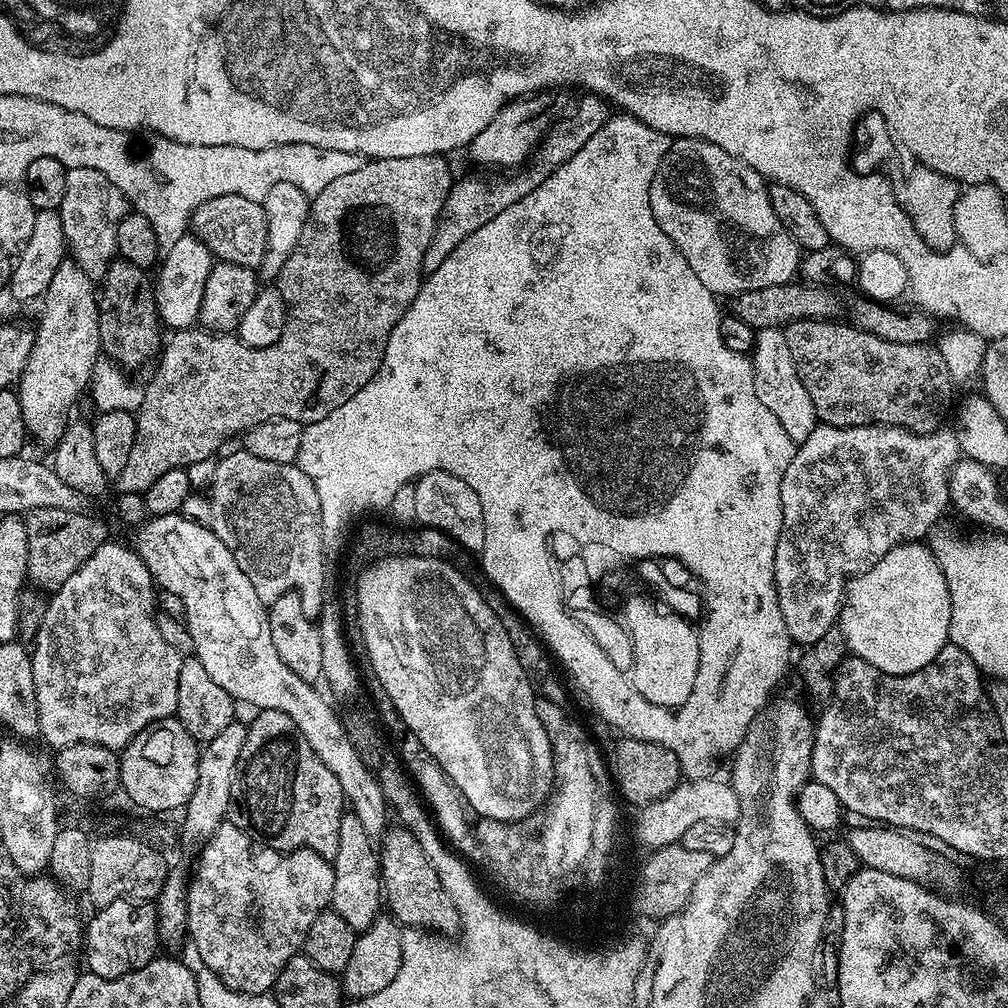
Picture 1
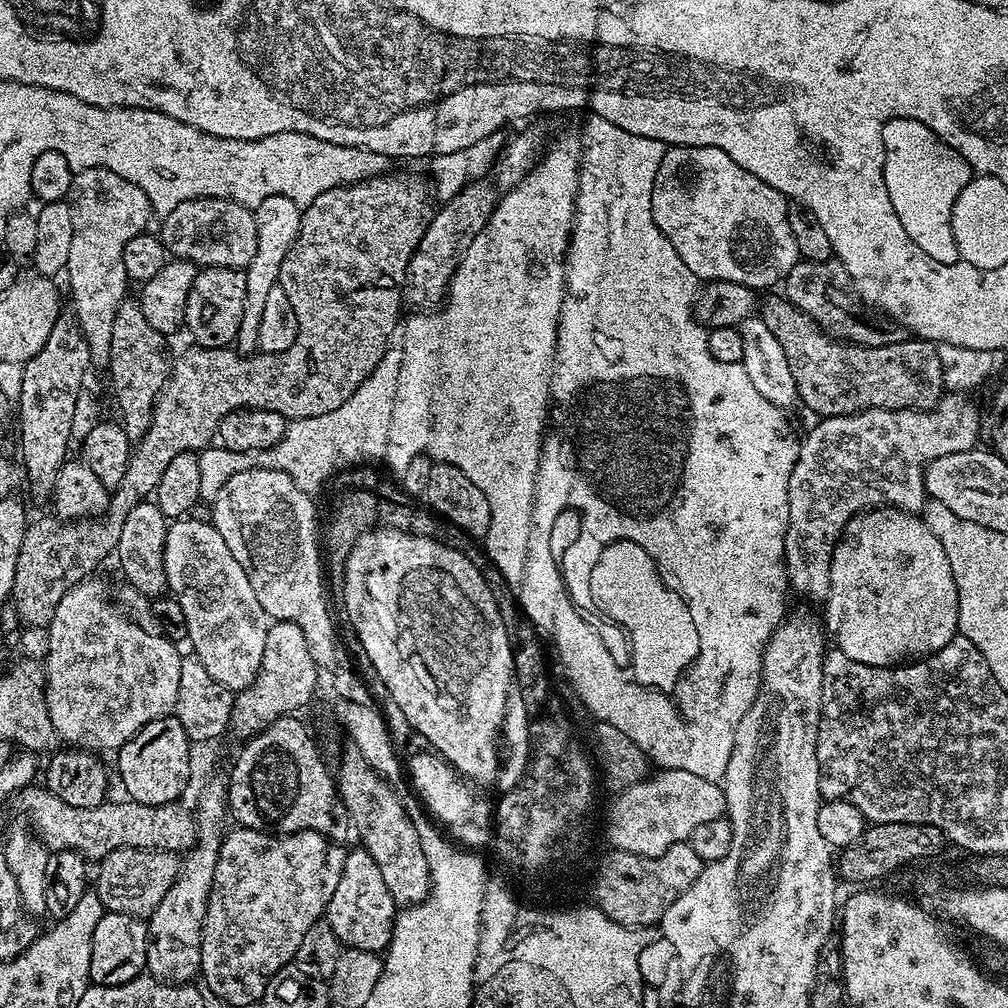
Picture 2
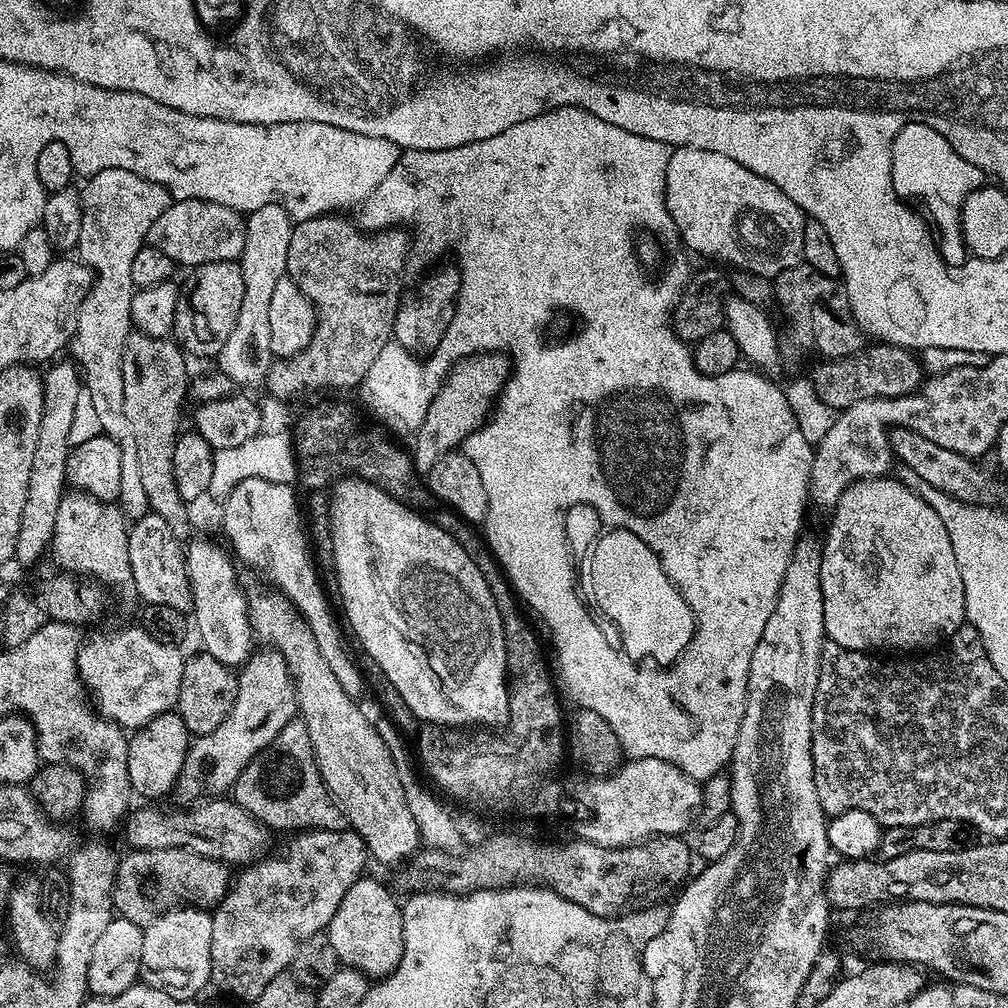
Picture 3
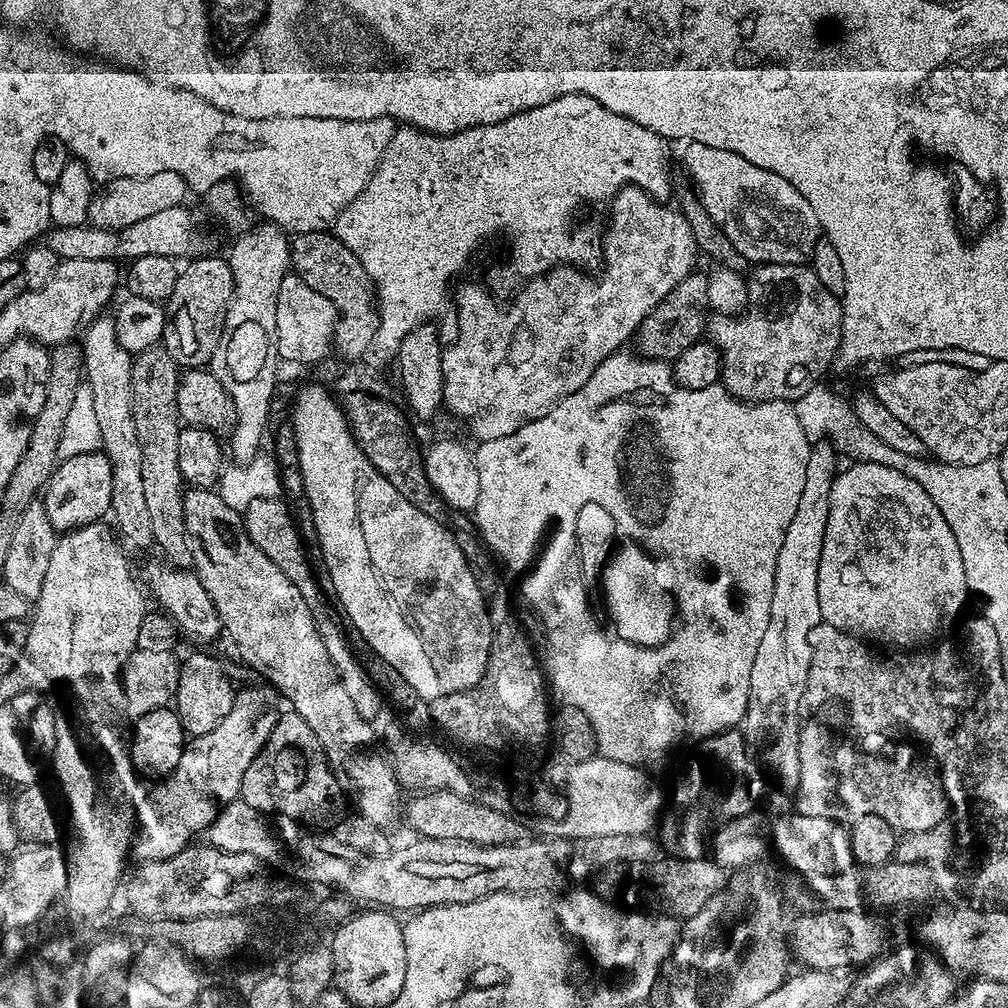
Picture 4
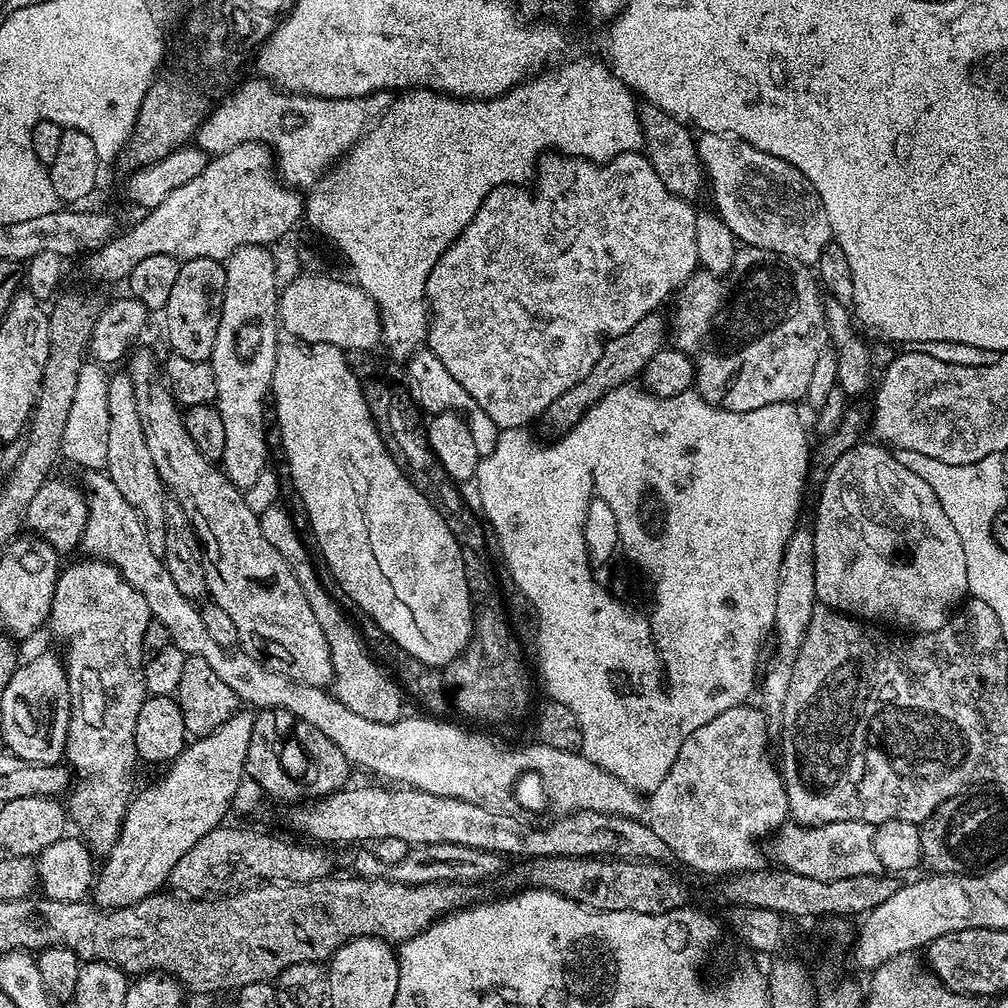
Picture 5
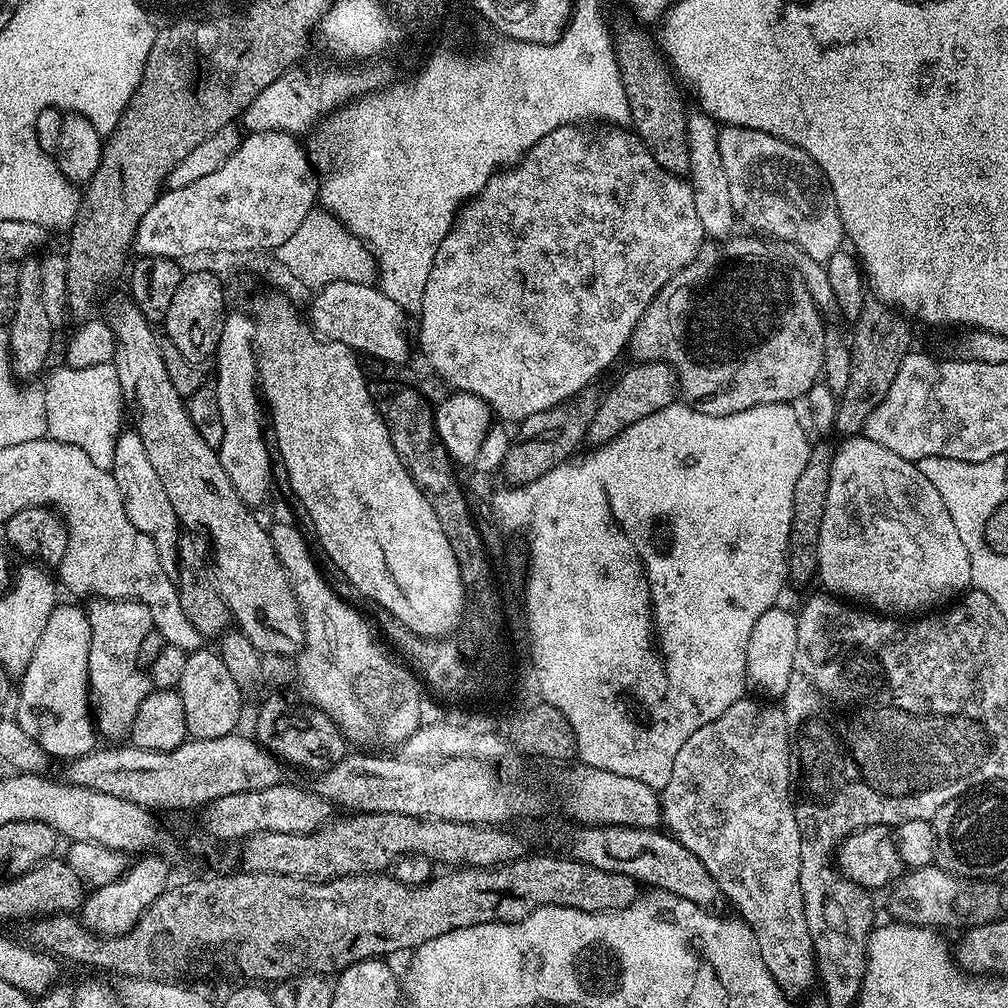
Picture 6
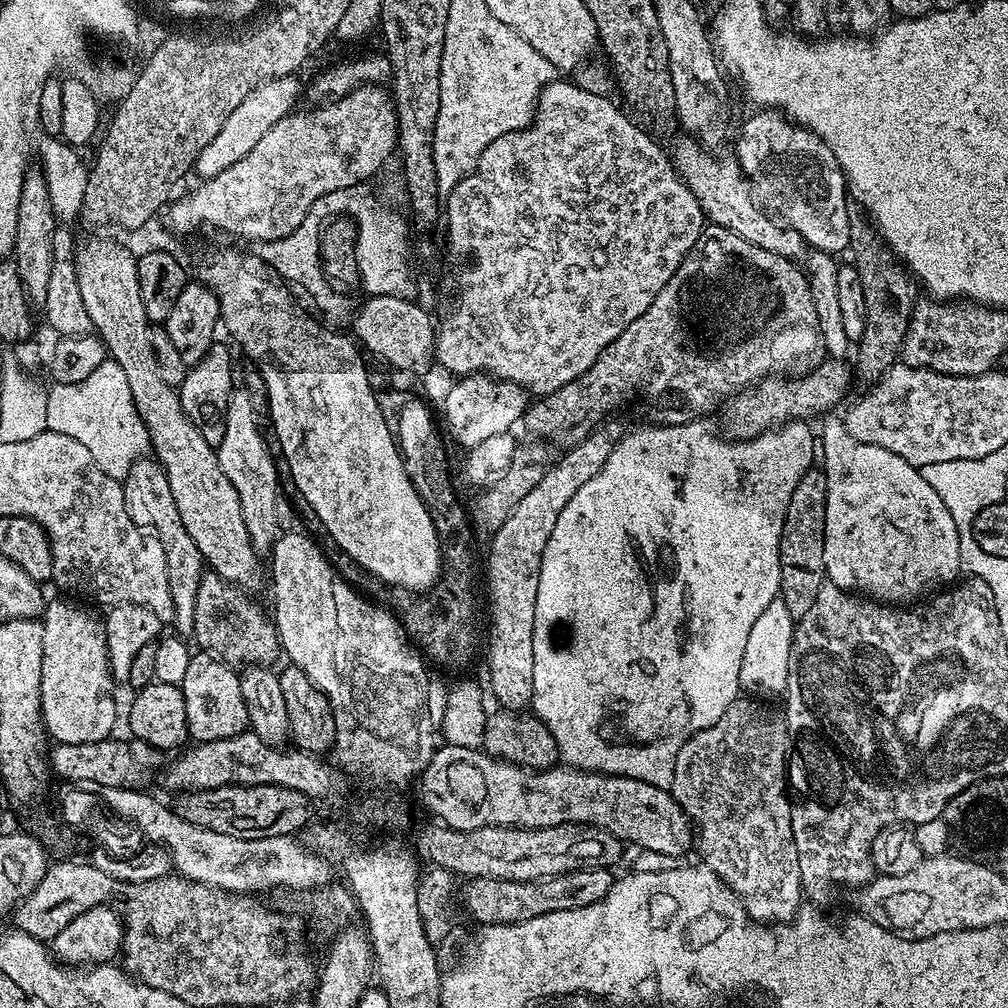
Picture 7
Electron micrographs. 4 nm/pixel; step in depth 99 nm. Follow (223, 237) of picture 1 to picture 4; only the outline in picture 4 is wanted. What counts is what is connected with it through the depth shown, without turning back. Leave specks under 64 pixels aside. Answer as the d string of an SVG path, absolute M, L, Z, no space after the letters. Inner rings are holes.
M188 206L158 210L158 214L150 214L150 218L142 218L142 222L134 222L134 226L122 229L97 228L91 223L65 228L53 227L47 233L46 243L50 250L61 260L74 258L98 258L131 262L146 254L162 254L173 258L195 258L209 251L208 236L202 225L196 221L194 213ZM124 260L124 261L123 261Z

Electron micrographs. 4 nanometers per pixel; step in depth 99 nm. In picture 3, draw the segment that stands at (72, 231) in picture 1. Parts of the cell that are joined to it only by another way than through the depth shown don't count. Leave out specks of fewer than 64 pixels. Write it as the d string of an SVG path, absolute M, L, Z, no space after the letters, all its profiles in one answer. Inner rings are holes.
M107 168L87 177L83 184L84 188L79 189L82 230L78 233L75 251L94 275L92 288L78 310L70 352L80 369L83 391L90 394L102 421L103 435L114 438L122 450L122 490L118 507L129 521L135 522L149 515L150 509L138 467L138 450L134 450L134 430L130 430L122 399L122 350L134 331L130 314L134 291L130 269L134 254L145 247L150 226L158 222L158 214L174 203L174 197L162 186L138 174L130 174L130 170Z

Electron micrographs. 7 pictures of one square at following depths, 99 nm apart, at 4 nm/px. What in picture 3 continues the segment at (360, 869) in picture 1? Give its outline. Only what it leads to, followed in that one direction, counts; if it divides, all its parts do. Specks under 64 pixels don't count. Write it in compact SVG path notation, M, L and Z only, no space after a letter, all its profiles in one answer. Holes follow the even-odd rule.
M361 878L350 886L338 900L338 907L332 913L332 921L328 923L327 934L330 946L334 946L334 954L345 968L353 968L369 978L389 976L400 964L404 949L404 914L399 903L392 901L388 888L376 880Z

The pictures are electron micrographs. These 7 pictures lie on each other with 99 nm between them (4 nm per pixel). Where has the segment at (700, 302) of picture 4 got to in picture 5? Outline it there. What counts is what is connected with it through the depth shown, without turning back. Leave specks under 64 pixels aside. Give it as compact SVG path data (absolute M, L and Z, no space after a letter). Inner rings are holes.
M659 311L646 314L646 318L642 318L642 322L626 330L626 334L609 340L602 350L602 358L594 362L594 370L590 370L590 374L586 374L582 382L570 386L570 390L566 390L562 398L554 398L554 402L545 410L542 417L542 424L545 424L550 431L556 432L552 434L570 432L572 427L586 415L588 409L593 408L607 392L614 390L619 384L635 381L643 373L646 362L650 362L650 358L654 358L654 354L662 351L666 344L666 320L660 315Z

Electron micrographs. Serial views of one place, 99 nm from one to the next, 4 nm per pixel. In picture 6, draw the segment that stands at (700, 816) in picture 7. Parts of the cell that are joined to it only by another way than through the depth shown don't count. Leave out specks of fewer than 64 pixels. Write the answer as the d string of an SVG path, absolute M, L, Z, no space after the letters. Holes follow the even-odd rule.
M742 698L714 722L706 722L674 754L670 782L659 789L660 815L665 829L710 870L721 897L737 908L739 919L748 925L758 942L766 970L785 996L795 998L817 979L810 930L806 926L804 895L800 889L800 827L790 795L790 749L783 707L760 698Z

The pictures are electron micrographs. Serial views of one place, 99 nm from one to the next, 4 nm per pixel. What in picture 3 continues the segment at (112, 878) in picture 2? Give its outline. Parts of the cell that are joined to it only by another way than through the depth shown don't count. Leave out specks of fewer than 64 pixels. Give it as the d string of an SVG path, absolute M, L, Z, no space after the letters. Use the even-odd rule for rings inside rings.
M185 848L129 851L116 865L116 881L112 890L113 909L123 919L141 926L172 908L195 906L205 910L219 904L230 887L229 865L211 860Z

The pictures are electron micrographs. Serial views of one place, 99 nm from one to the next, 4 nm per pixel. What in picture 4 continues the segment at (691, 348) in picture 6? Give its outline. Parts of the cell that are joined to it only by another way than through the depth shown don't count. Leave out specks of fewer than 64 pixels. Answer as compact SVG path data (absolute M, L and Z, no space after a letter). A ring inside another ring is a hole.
M758 264L751 269L748 281L748 306L739 314L716 314L709 319L706 329L707 339L720 351L722 358L722 370L720 378L724 388L732 396L737 396L739 400L755 402L757 400L787 400L794 402L806 394L806 390L817 387L820 375L831 369L833 358L838 355L840 341L844 335L844 306L841 297L830 294L822 282L818 282L818 274L808 264Z

